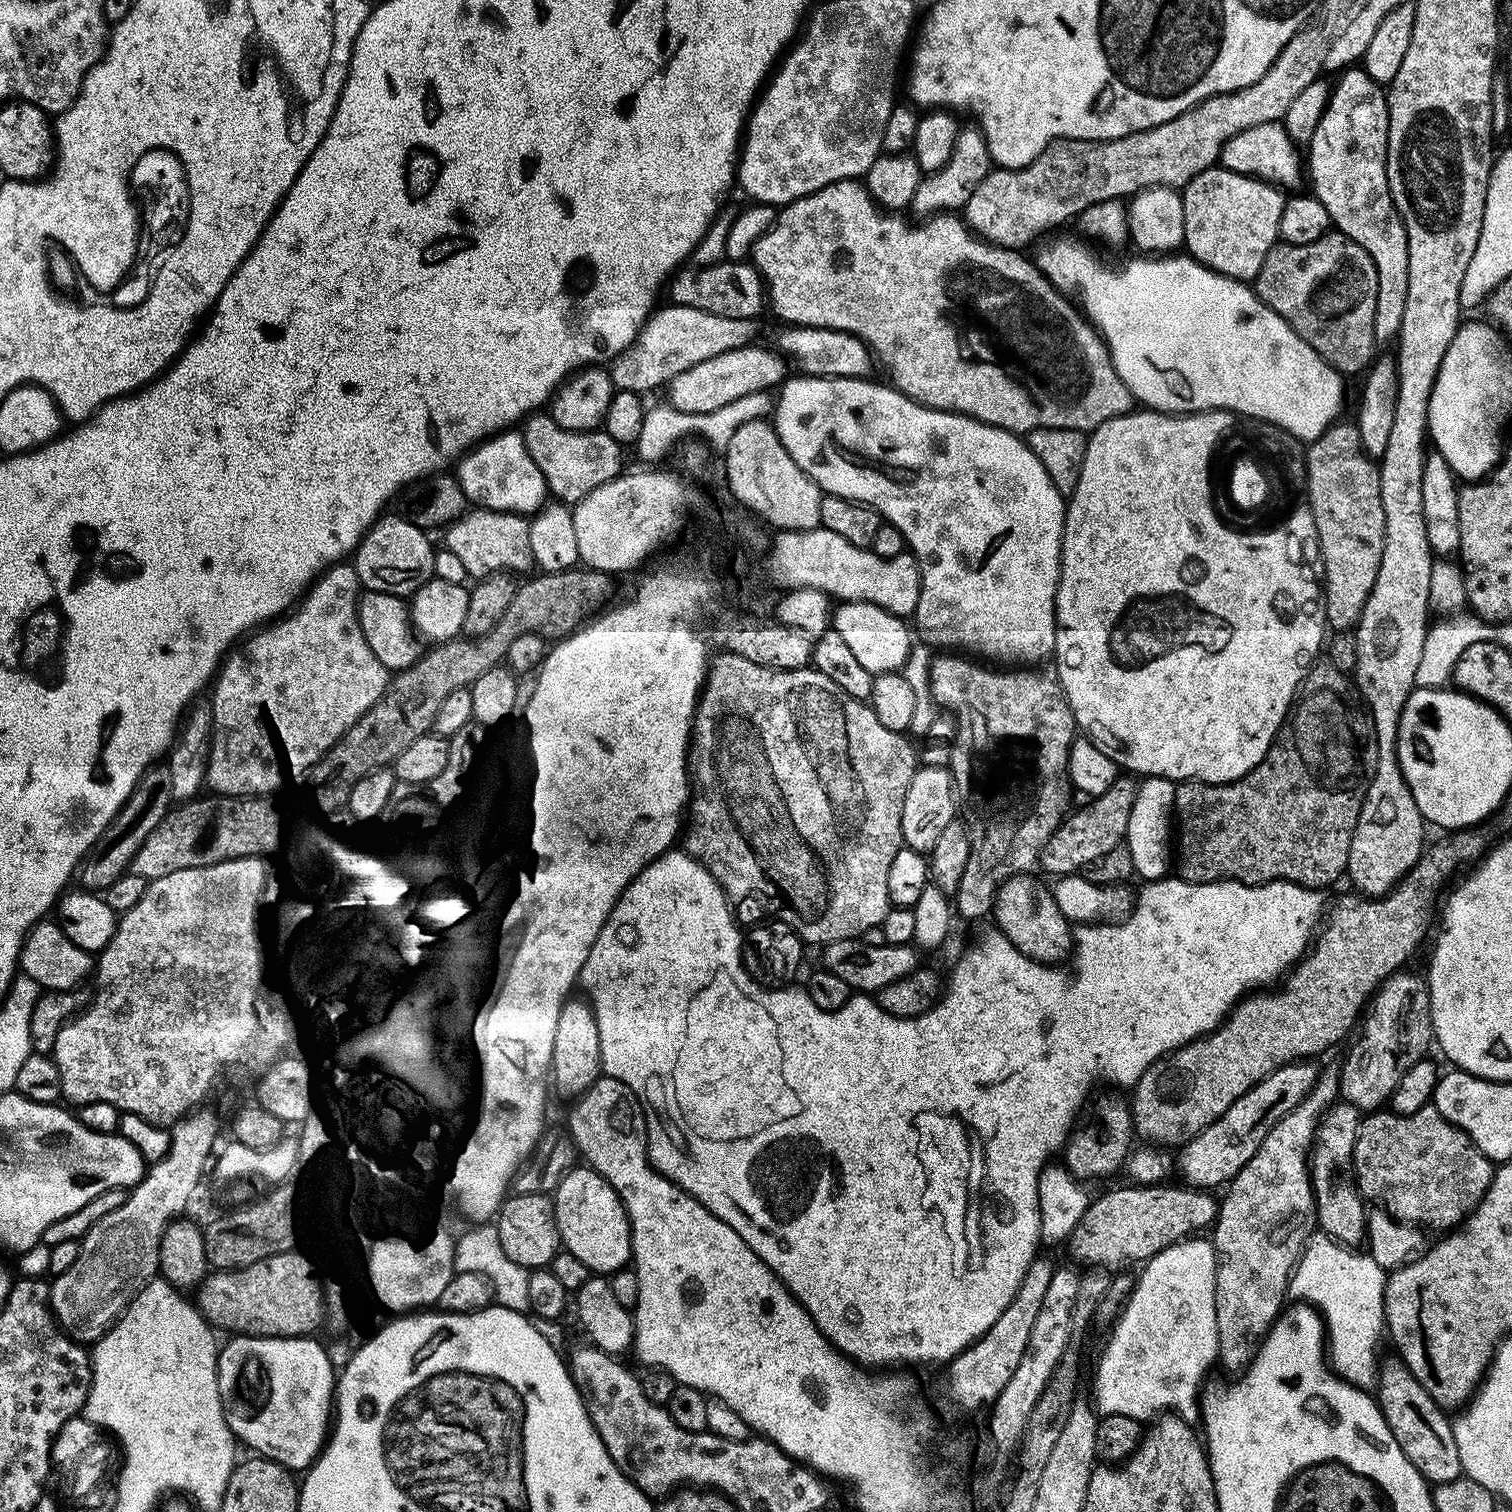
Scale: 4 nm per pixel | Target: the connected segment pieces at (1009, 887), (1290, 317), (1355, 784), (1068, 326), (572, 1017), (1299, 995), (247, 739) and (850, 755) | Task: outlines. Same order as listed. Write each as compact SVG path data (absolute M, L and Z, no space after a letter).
M1036 874L1012 876L998 890L991 915L996 916L995 927L1018 951L1039 964L1059 965L1072 954L1073 925L1058 910L1052 888L1044 885Z
M1329 230L1322 238L1305 244L1277 242L1266 254L1262 270L1258 270L1254 291L1262 303L1278 313L1331 368L1341 374L1363 373L1378 352L1374 338L1374 314L1378 306L1378 270L1358 242L1346 234Z
M1313 663L1288 719L1254 770L1228 784L1207 784L1204 780L1177 783L1174 856L1180 861L1177 864L1175 861L1174 868L1180 871L1177 872L1179 879L1191 884L1209 884L1215 880L1268 884L1272 880L1289 880L1303 888L1328 890L1331 884L1345 879L1350 842L1377 762L1372 718L1358 703L1349 677L1330 663Z
M859 179L839 180L822 190L811 192L801 200L791 200L783 205L777 211L772 227L753 242L750 253L752 267L764 277L766 304L770 312L772 308L773 314L785 320L783 323L788 326L833 328L854 334L872 351L879 367L881 364L888 371L887 379L891 387L903 396L927 408L957 412L960 416L969 416L1007 432L1027 434L1035 428L1069 428L1088 434L1093 428L1102 426L1102 422L1110 422L1110 418L1118 418L1133 411L1132 391L1126 382L1122 382L1122 378L1118 378L1118 370L1114 370L1112 355L1108 352L1104 337L1089 323L1083 311L1065 293L1059 292L1033 261L1031 264L1023 256L1023 251L1000 248L978 238L956 214L933 214L916 222L920 224L911 224L900 216L903 215L881 208Z
M569 998L562 1006L562 1010L558 1014L558 1026L554 1030L554 1050L552 1051L552 1067L550 1069L550 1080L556 1088L564 1096L572 1096L571 1098L579 1098L585 1092L590 1090L590 1086L594 1086L594 1082L600 1079L602 1069L600 1067L600 1059L602 1058L602 1046L598 1039L598 1022L594 1018L594 1010L587 999Z
M1484 826L1452 830L1441 836L1444 837L1437 844L1427 845L1425 852L1420 855L1420 861L1387 896L1369 898L1351 894L1338 897L1333 904L1331 901L1308 951L1292 965L1278 986L1259 994L1245 995L1220 1027L1155 1060L1130 1092L1135 1135L1139 1139L1141 1136L1144 1139L1141 1141L1149 1145L1163 1146L1168 1150L1188 1144L1202 1134L1206 1126L1218 1122L1218 1118L1222 1118L1222 1114L1226 1114L1226 1110L1230 1110L1230 1106L1234 1106L1242 1094L1274 1074L1274 1070L1297 1060L1317 1058L1323 1052L1330 1051L1348 1031L1351 1033L1376 989L1393 972L1401 971L1407 965L1404 963L1415 954L1416 947L1423 942L1428 923L1434 920L1436 895L1440 887L1455 874L1456 868L1479 861L1493 843L1491 834Z
M341 562L325 568L291 611L257 627L225 656L210 688L212 749L206 757L206 784L213 793L263 796L283 789L288 772L296 776L292 778L303 777L382 698L390 673L374 658L374 650L370 650L362 632L358 611L361 595L355 563Z
M732 652L720 654L717 660L715 657L711 661L708 675L704 677L700 699L696 702L696 717L692 720L688 749L690 807L686 812L687 823L689 820L692 825L689 828L687 825L682 836L682 844L684 840L684 848L689 852L687 855L719 882L729 905L741 921L760 922L765 918L781 920L793 928L808 946L855 940L863 937L863 932L871 928L872 931L879 929L889 908L893 907L889 889L890 866L894 862L894 854L905 847L902 838L902 802L906 802L906 790L910 790L910 782L918 767L918 752L912 749L911 742L907 735L886 730L886 726L878 722L878 714L874 714L871 703L846 694L842 686L830 682L830 678L816 671L815 667L770 670Z

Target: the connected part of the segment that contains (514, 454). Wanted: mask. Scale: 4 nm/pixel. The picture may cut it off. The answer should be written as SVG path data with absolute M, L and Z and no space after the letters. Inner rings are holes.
M518 430L497 433L481 441L471 452L465 452L455 465L454 475L468 500L489 511L530 516L540 511L548 500L545 479L526 450L523 433Z

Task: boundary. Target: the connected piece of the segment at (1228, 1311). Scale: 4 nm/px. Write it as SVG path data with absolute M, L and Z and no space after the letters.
M1333 1066L1319 1073L1316 1078L1316 1084L1308 1091L1308 1097L1301 1104L1294 1106L1294 1110L1290 1110L1290 1114L1286 1114L1276 1125L1270 1130L1270 1134L1266 1134L1266 1138L1262 1142L1262 1146L1258 1146L1258 1150L1254 1154L1254 1158L1250 1158L1250 1162L1246 1162L1246 1166L1242 1166L1242 1170L1227 1185L1224 1200L1219 1201L1218 1211L1216 1213L1216 1223L1214 1231L1211 1233L1210 1239L1216 1249L1216 1289L1214 1290L1214 1318L1218 1322L1218 1346L1220 1354L1218 1357L1219 1367L1224 1367L1231 1374L1239 1374L1251 1364L1253 1357L1256 1356L1260 1344L1268 1335L1269 1328L1275 1322L1276 1317L1280 1315L1285 1307L1285 1296L1288 1290L1288 1282L1292 1278L1292 1269L1300 1262L1300 1255L1304 1252L1304 1247L1308 1244L1309 1236L1313 1235L1316 1223L1316 1195L1312 1192L1312 1178L1310 1175L1310 1153L1312 1145L1316 1139L1316 1128L1320 1125L1320 1118L1337 1103L1340 1096L1340 1069Z

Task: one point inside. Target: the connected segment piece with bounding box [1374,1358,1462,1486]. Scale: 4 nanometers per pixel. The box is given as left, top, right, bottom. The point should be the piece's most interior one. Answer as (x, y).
(1424, 1430)

